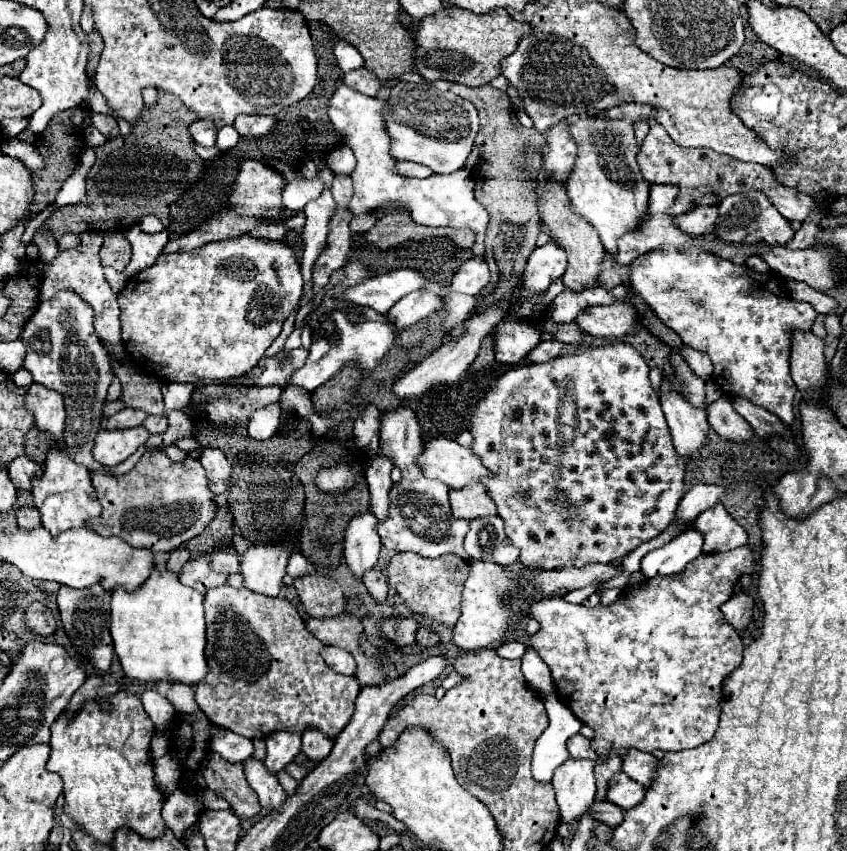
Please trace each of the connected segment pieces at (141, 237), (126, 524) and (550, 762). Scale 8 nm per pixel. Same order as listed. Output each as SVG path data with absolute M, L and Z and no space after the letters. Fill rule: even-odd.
M133 226L131 230L125 232L125 238L133 246L133 258L131 258L129 266L125 268L127 276L133 276L133 274L153 266L153 262L161 254L161 248L165 248L165 244L167 244L167 232L165 230L159 234L145 234L137 226Z
M147 450L131 472L117 476L107 468L91 470L91 482L103 512L99 518L89 520L87 524L101 536L119 536L129 546L149 548L153 554L171 552L187 540L199 536L217 514L217 496L209 490L207 472L201 462L193 460L191 456L187 456L183 462L171 462L163 450Z
M539 692L539 696L549 716L549 728L535 742L531 772L537 782L549 784L555 768L561 766L565 758L569 758L565 742L573 734L577 734L583 724L581 720L577 720L577 716L573 716L573 712L565 704L557 700L555 694Z

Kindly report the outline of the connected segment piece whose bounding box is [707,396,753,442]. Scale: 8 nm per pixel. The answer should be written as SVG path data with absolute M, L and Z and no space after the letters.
M725 396L715 400L707 408L707 416L709 416L711 428L725 440L743 442L753 436L753 428L749 428L749 424L745 424L745 420L741 420L741 416L737 416L737 412L733 412L733 406L729 404L729 400Z

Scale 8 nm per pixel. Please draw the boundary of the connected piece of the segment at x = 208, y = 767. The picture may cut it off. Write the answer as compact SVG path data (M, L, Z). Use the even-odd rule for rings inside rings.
M211 752L207 758L209 760L205 762L205 768L201 772L207 788L213 790L217 796L225 798L231 804L231 810L241 820L253 818L261 810L261 804L257 800L257 794L249 788L245 780L243 766L231 764L215 752Z

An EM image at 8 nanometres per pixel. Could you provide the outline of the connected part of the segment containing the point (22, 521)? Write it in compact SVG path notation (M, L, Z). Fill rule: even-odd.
M21 506L17 510L17 524L21 528L27 528L27 530L39 528L41 526L41 516L39 516L37 508L35 506Z

